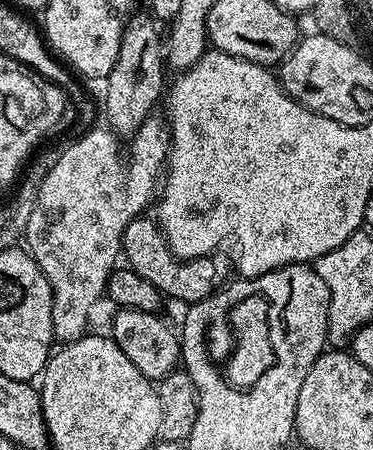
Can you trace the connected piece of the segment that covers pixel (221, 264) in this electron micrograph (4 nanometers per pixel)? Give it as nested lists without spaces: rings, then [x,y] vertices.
[[[143,215],[128,223],[122,236],[121,256],[132,272],[148,279],[148,283],[155,285],[159,293],[167,298],[175,297],[178,301],[186,301],[185,303],[202,301],[226,284],[232,273],[231,258],[229,261],[226,257],[211,255],[179,259],[171,254],[166,237],[158,228],[157,220],[150,218],[149,221],[148,218],[149,216]]]

